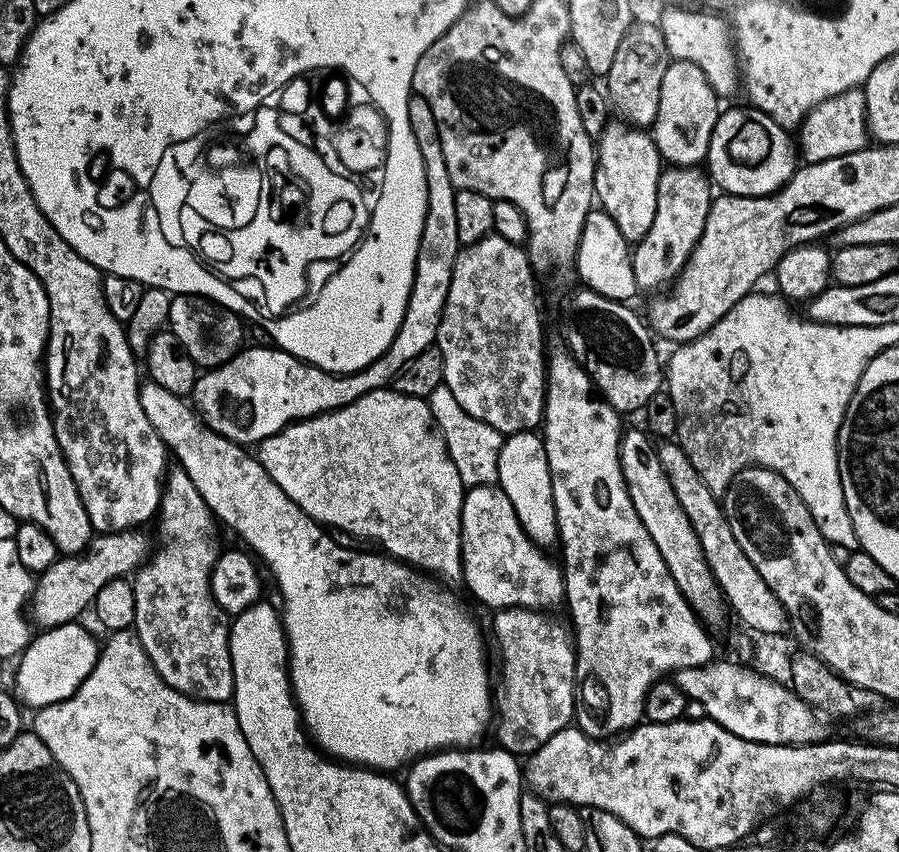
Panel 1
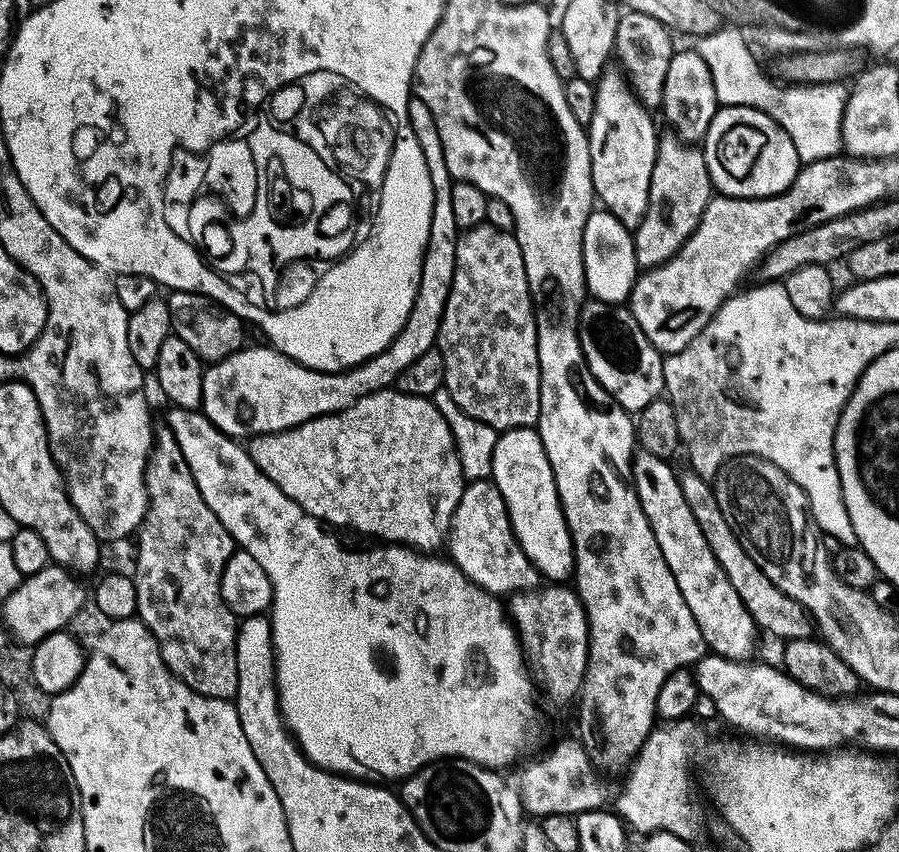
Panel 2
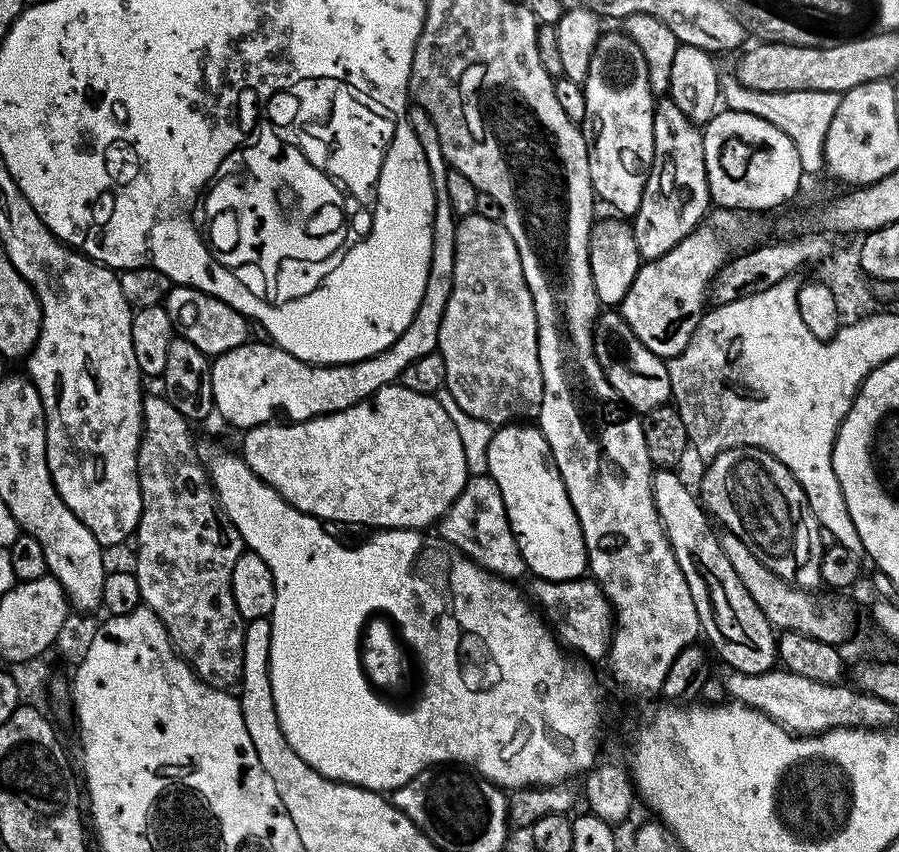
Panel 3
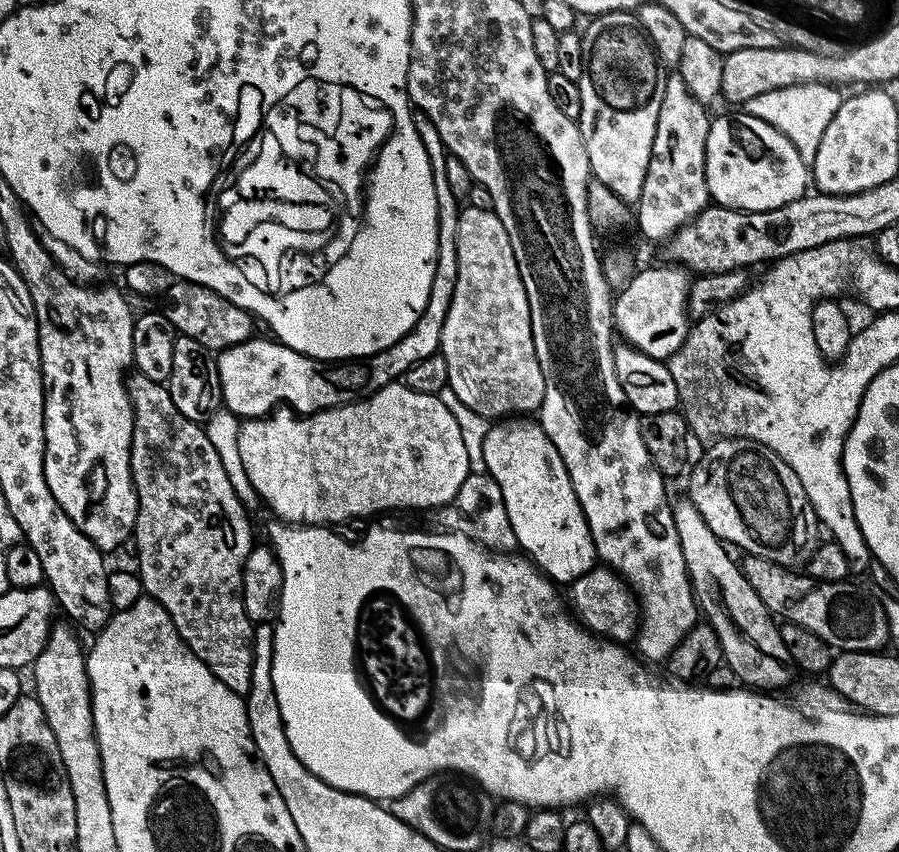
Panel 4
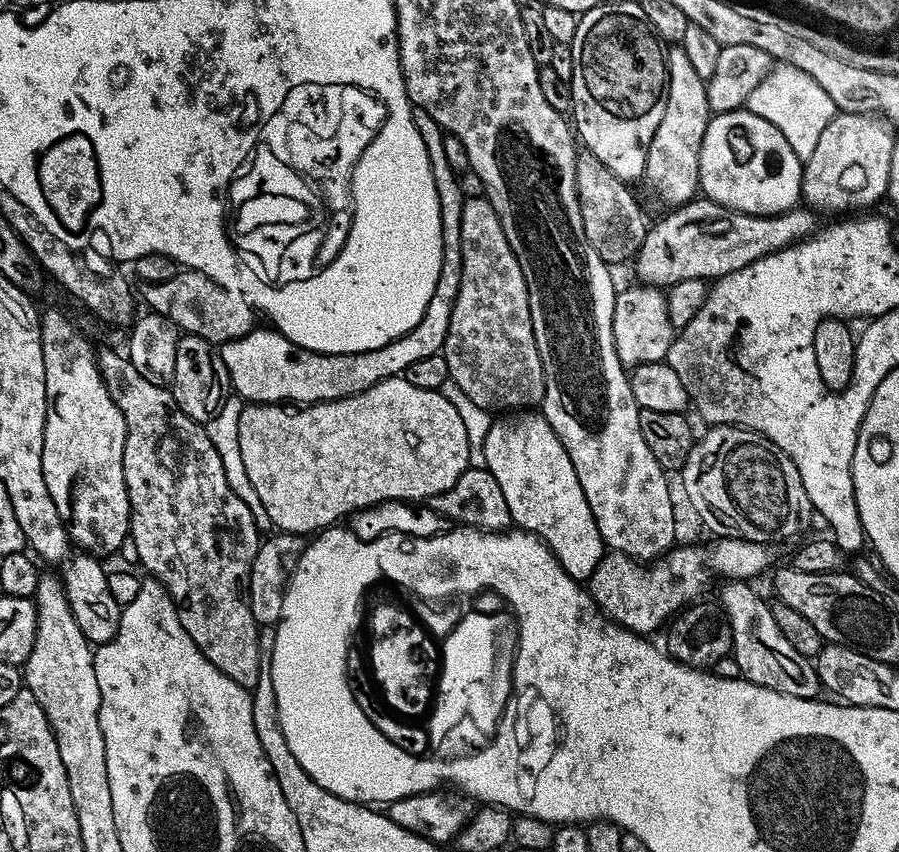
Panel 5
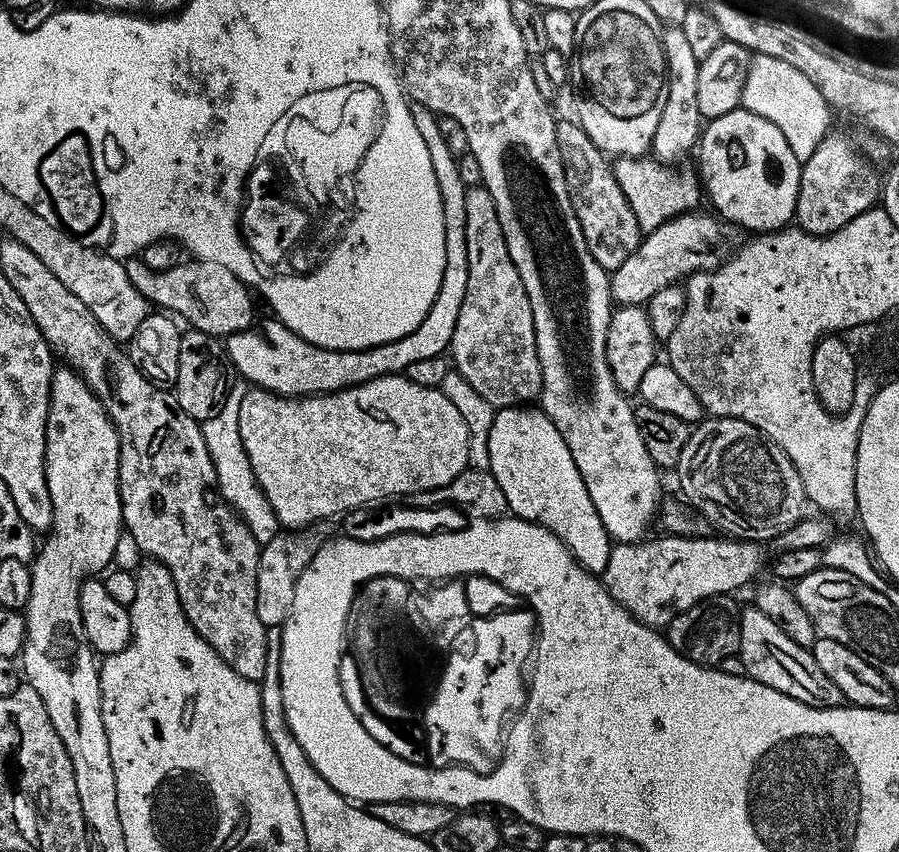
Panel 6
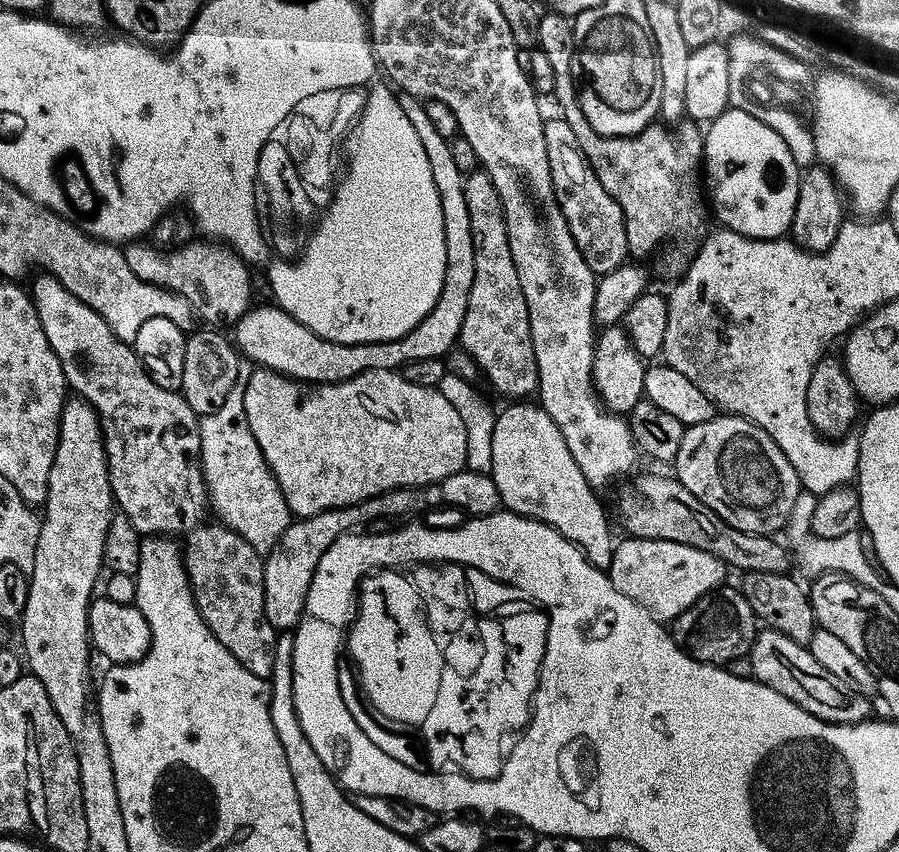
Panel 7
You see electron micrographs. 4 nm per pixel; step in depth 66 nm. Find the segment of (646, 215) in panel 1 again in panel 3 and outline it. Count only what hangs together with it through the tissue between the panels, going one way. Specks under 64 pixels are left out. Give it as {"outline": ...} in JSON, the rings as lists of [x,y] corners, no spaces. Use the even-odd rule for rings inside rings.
{"outline":[[[605,31],[590,58],[590,70],[582,85],[585,94],[584,139],[588,142],[588,165],[592,190],[624,218],[635,216],[642,202],[648,171],[654,154],[654,93],[648,78],[648,64],[638,46],[623,31]]]}

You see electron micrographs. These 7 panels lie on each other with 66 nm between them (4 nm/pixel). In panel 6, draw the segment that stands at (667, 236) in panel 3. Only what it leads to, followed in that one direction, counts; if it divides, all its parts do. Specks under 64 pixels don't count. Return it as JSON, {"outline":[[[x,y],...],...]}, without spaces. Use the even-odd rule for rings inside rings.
{"outline":[[[668,26],[660,36],[660,45],[664,48],[664,66],[666,69],[666,91],[662,118],[658,118],[658,130],[654,130],[651,155],[664,164],[679,165],[679,160],[688,156],[688,151],[697,147],[702,135],[702,117],[698,110],[698,66],[700,60],[694,56],[680,26]]]}

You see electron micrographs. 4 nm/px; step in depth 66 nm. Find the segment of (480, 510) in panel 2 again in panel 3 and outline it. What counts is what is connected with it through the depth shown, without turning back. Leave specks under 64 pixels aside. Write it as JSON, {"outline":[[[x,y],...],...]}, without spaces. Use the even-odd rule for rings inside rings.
{"outline":[[[472,476],[462,490],[462,494],[450,506],[450,510],[439,520],[438,529],[439,539],[445,544],[451,544],[452,547],[460,549],[461,554],[470,557],[470,559],[480,568],[494,576],[503,576],[505,578],[517,578],[516,576],[525,575],[526,569],[524,559],[518,550],[518,542],[514,542],[514,534],[510,530],[510,522],[506,518],[506,506],[502,502],[502,490],[492,480],[491,476]]]}

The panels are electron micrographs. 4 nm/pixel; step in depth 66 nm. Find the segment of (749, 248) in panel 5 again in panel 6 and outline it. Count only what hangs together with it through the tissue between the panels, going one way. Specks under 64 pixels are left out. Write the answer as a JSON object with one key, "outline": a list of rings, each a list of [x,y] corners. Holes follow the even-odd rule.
{"outline":[[[704,210],[684,212],[647,233],[641,239],[638,250],[634,250],[622,266],[611,272],[613,301],[620,306],[647,305],[649,298],[658,294],[658,290],[683,281],[694,272],[706,272],[723,264],[730,252],[728,236],[724,233],[725,225],[715,215],[712,216],[707,216]]]}

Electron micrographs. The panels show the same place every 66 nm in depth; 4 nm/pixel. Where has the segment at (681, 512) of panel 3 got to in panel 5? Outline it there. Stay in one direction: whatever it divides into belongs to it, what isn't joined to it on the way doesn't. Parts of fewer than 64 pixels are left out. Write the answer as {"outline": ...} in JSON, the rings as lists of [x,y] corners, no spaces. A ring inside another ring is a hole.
{"outline":[[[734,580],[723,586],[725,588],[720,592],[718,604],[732,628],[731,656],[740,665],[743,679],[794,698],[817,699],[822,687],[816,665],[809,657],[798,654],[790,642],[786,642],[786,634],[782,634],[782,630],[778,630],[778,622],[774,622],[772,604],[756,593],[751,583]]]}

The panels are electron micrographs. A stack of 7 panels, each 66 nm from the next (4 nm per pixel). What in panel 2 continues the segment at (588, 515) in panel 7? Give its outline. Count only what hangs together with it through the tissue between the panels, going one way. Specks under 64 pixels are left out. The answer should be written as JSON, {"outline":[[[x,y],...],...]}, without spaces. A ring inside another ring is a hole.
{"outline":[[[535,427],[512,428],[509,432],[497,435],[490,479],[498,486],[502,498],[506,502],[512,529],[526,554],[526,558],[530,558],[530,562],[539,570],[545,581],[567,581],[567,576],[569,579],[573,575],[576,566],[576,555],[572,549],[572,535],[566,526],[566,518],[554,482],[554,470],[550,470],[550,458],[546,458],[544,443]]]}

